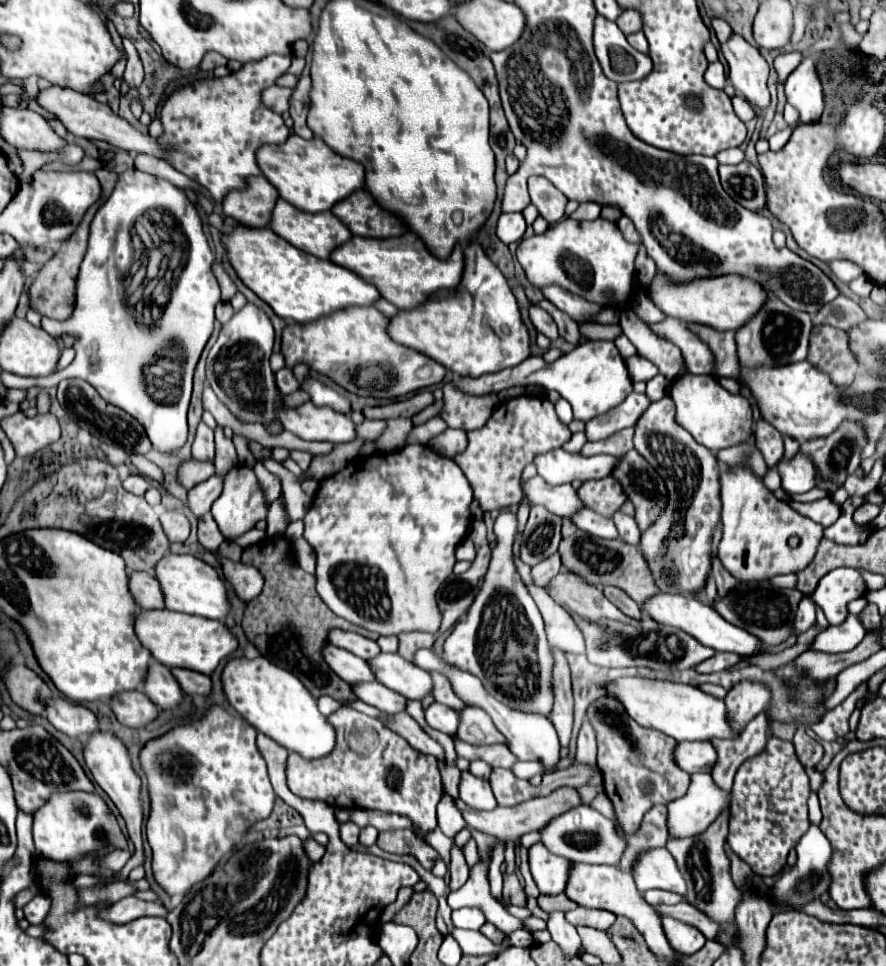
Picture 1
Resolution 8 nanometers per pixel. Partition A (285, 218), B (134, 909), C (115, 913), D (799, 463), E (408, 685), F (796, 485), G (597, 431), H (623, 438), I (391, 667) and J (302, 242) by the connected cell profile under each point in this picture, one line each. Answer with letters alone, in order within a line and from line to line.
A J
B C
D F
E I
G
H

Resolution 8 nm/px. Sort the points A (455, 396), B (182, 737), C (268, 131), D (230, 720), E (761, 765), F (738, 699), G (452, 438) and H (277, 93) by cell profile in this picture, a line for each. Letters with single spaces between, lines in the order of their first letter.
A
B D
C
E
F
G
H

